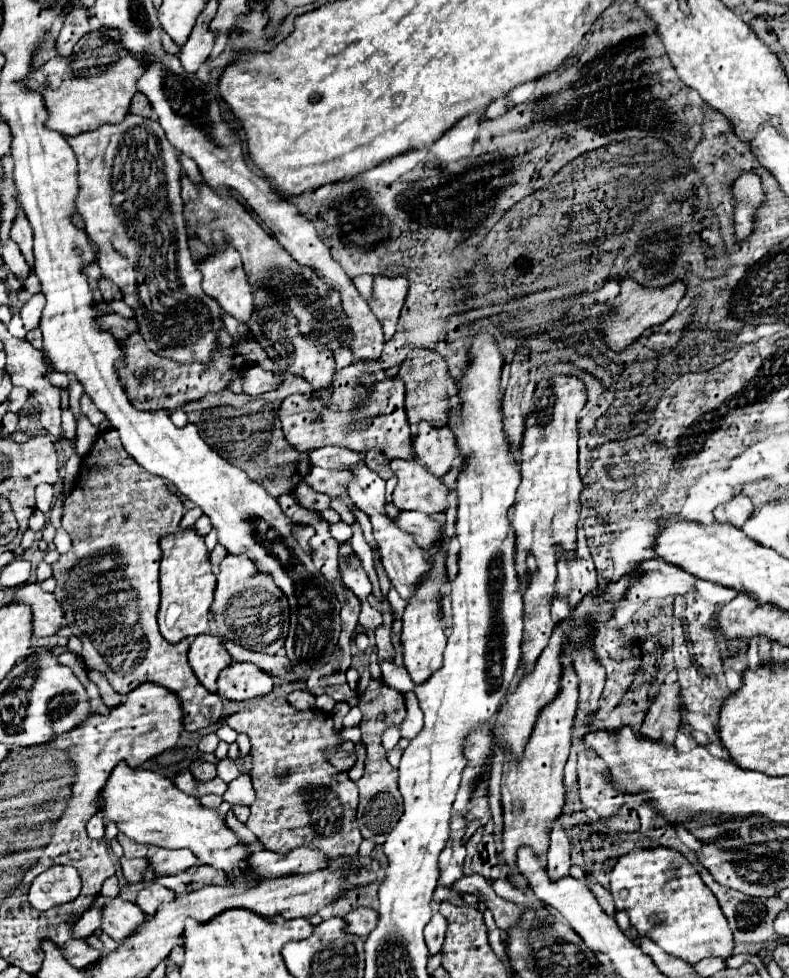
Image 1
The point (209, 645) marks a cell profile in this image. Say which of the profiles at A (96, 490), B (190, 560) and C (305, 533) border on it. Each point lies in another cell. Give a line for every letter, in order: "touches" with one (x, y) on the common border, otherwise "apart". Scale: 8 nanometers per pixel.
A: touches (191, 667)
B: touches (200, 634)
C: apart

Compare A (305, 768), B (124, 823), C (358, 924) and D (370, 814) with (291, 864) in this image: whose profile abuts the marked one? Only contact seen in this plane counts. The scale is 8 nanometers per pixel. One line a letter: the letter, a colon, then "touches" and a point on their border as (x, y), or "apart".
A: touches (298, 847)
B: touches (250, 868)
C: apart
D: apart

